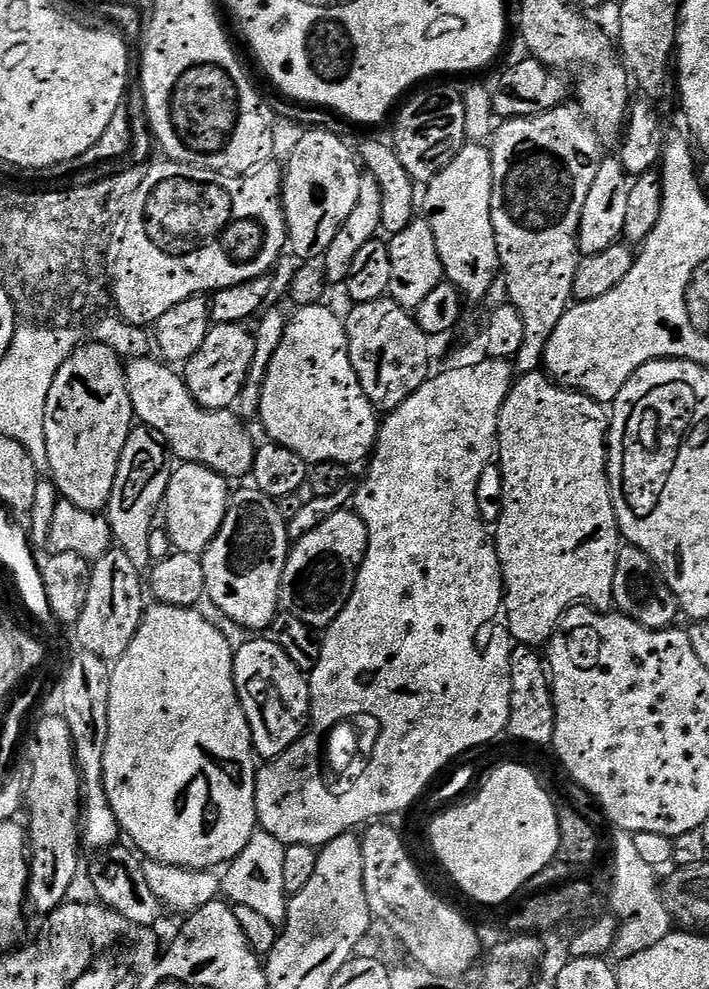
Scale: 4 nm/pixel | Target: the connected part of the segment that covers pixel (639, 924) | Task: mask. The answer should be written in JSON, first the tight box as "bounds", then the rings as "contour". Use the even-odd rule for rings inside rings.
{"bounds":[610,831,674,961],"contour":[[[617,831],[615,835],[616,869],[610,879],[610,912],[620,924],[620,933],[616,936],[611,955],[621,961],[642,954],[642,950],[669,936],[674,931],[674,913],[666,903],[665,893],[656,889],[657,869],[646,866],[645,860],[638,855],[633,833]]]}

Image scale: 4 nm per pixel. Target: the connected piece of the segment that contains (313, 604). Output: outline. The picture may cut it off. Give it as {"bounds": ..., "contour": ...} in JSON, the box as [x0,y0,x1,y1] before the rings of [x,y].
{"bounds":[280,511,368,629],"contour":[[[355,511],[335,512],[326,518],[318,530],[310,530],[291,545],[280,587],[283,607],[311,628],[328,629],[350,602],[367,549],[368,527]]]}

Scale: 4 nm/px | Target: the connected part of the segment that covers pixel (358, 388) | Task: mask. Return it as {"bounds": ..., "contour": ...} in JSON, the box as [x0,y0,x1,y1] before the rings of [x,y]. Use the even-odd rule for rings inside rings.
{"bounds":[258,303,378,466],"contour":[[[323,303],[303,305],[299,309],[300,312],[294,319],[284,327],[282,334],[282,342],[278,346],[278,350],[274,354],[274,358],[268,367],[268,373],[264,379],[264,386],[260,390],[260,411],[258,420],[264,423],[264,428],[268,431],[267,439],[274,444],[281,444],[290,450],[294,450],[294,454],[298,454],[303,460],[308,461],[309,465],[313,464],[346,464],[355,466],[359,460],[367,461],[371,457],[378,439],[378,412],[372,407],[370,398],[362,390],[362,386],[358,382],[358,374],[354,370],[354,366],[350,362],[350,350],[348,349],[348,329],[342,316],[336,312],[331,312],[328,308],[323,308]]]}

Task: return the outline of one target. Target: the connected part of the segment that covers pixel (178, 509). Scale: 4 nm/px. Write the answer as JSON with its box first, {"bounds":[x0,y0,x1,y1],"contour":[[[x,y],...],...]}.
{"bounds":[162,463,229,556],"contour":[[[181,463],[170,478],[170,486],[164,495],[162,524],[168,529],[168,537],[177,552],[200,556],[210,546],[226,518],[229,481],[213,468],[201,464]]]}

